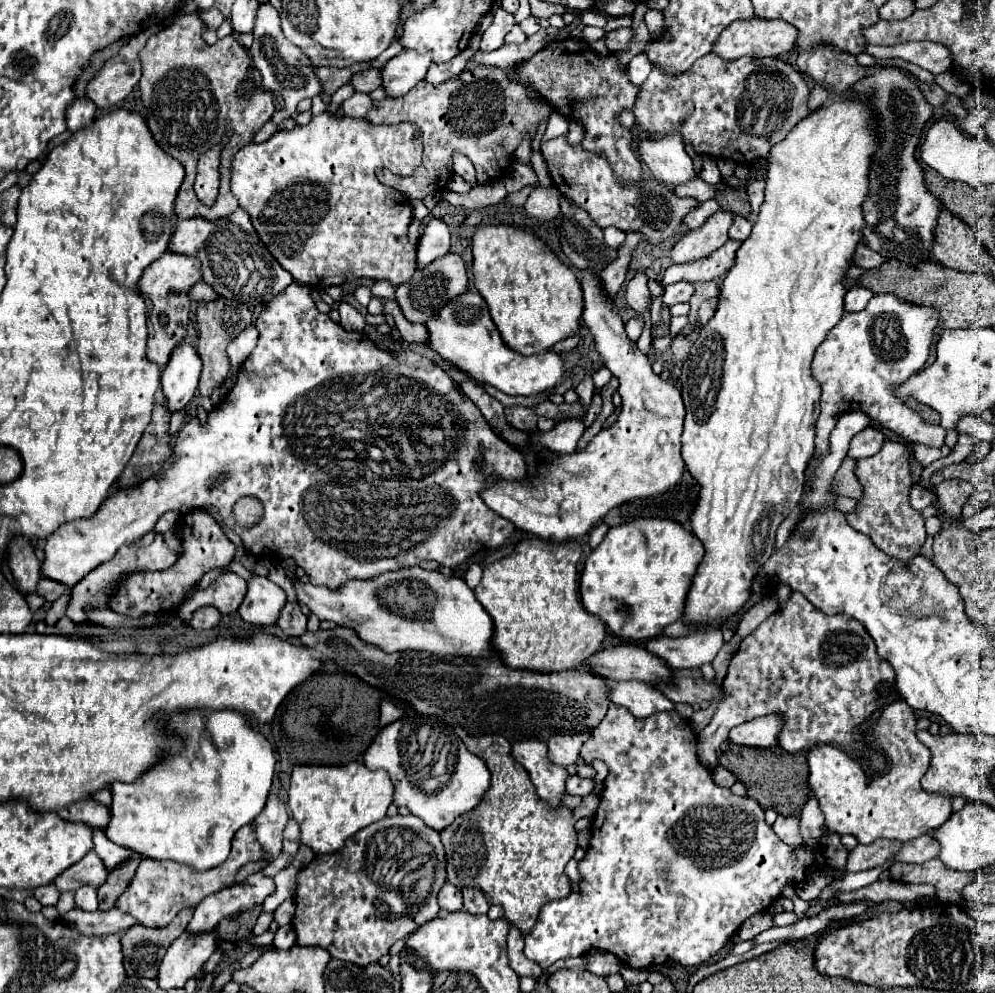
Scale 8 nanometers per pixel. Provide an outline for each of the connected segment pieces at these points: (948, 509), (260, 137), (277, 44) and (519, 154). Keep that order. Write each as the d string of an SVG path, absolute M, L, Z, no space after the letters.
M959 479L943 481L941 485L935 487L935 493L937 493L937 503L943 511L943 517L957 519L961 515L963 505L973 493L973 485L969 481L959 481Z
M267 121L265 125L263 125L263 129L255 135L255 139L253 139L253 143L263 143L263 141L267 141L267 139L271 139L275 133L277 133L279 129L277 129L277 125L273 123L273 121Z
M265 3L265 5L259 7L259 11L255 15L253 35L255 35L255 41L249 49L249 53L251 53L251 59L257 67L257 71L263 77L263 87L267 91L277 91L283 97L287 113L295 113L301 99L315 97L323 91L321 81L315 75L315 67L311 65L309 57L283 35L279 13L271 3Z
M525 136L515 151L515 160L519 163L529 164L532 155L530 137Z

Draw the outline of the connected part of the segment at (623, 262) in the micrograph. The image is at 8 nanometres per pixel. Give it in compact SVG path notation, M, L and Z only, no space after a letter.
M635 233L635 235L627 235L627 241L625 241L625 247L619 251L619 259L615 263L611 263L605 271L599 273L599 283L603 285L605 289L605 295L609 299L615 301L619 289L623 287L623 281L627 279L627 263L631 259L631 251L637 247L641 235Z

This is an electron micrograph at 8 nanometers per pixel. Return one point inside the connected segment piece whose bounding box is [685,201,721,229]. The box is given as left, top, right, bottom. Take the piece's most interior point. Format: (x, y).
(697, 217)

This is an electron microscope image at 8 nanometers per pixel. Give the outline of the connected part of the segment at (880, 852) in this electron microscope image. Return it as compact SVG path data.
M879 839L871 845L857 845L853 851L849 851L845 871L857 873L857 871L865 871L865 869L875 867L875 865L881 865L889 857L893 857L899 847L901 847L901 843L887 841L887 839Z

